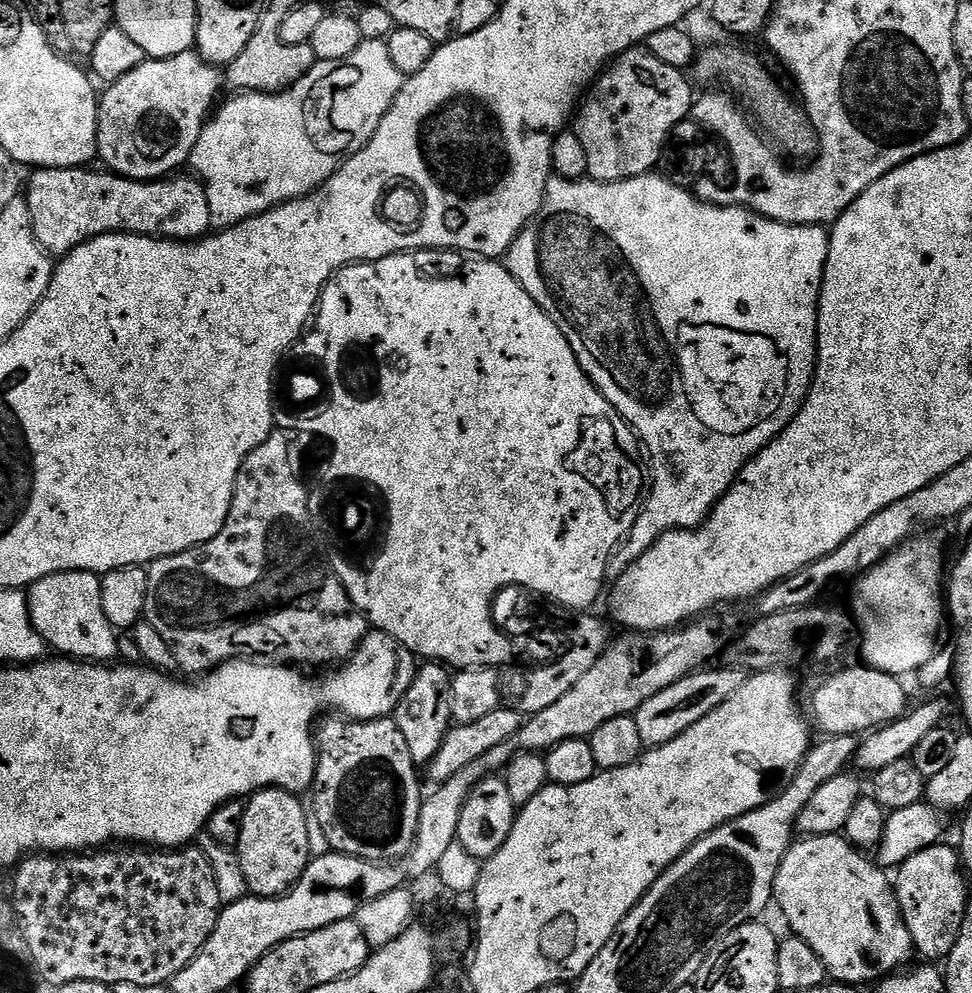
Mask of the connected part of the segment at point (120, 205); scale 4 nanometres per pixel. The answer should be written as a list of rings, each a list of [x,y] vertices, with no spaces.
[[[88,166],[83,168],[38,168],[31,173],[33,176],[30,177],[29,180],[27,177],[26,199],[29,206],[33,234],[36,236],[36,240],[41,248],[53,257],[63,257],[65,254],[72,252],[78,246],[82,246],[88,240],[93,240],[102,234],[110,234],[111,232],[133,232],[139,236],[158,236],[165,240],[183,240],[187,242],[190,240],[199,240],[213,231],[212,219],[210,218],[208,192],[204,189],[203,183],[201,183],[195,175],[187,174],[188,176],[180,176],[184,174],[176,174],[171,178],[145,182],[142,180],[129,180],[126,176],[117,176],[116,173],[111,170],[103,170],[104,172],[91,172],[92,170],[93,169]]]

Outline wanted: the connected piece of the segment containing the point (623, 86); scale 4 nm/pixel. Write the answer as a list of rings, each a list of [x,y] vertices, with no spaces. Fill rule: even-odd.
[[[634,47],[611,61],[607,71],[593,83],[590,91],[583,97],[574,116],[576,137],[586,150],[588,176],[609,184],[649,175],[655,169],[652,167],[660,160],[660,151],[663,150],[668,136],[670,140],[676,127],[689,119],[694,103],[692,88],[694,89],[693,81],[681,69],[666,66],[666,62],[658,62],[658,58],[654,58],[654,54],[650,54],[647,47]]]

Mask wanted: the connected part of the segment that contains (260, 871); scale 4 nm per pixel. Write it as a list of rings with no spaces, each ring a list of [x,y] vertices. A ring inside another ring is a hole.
[[[264,788],[247,797],[238,855],[246,886],[254,896],[283,896],[306,870],[311,857],[301,797],[281,788]]]

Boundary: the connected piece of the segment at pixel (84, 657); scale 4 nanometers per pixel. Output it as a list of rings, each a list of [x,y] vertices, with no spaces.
[[[55,572],[34,582],[27,589],[28,609],[34,630],[42,634],[45,645],[49,649],[57,648],[59,655],[81,662],[112,662],[117,659],[117,629],[106,618],[106,610],[102,610],[102,586],[100,576],[95,572]]]

